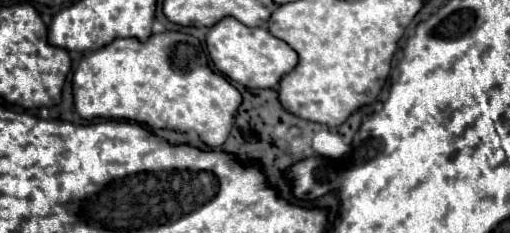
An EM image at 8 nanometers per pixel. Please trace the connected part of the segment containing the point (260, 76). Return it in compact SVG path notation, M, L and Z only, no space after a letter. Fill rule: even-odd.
M236 18L218 20L206 34L210 58L220 74L244 84L246 88L276 88L280 78L298 64L298 54L266 28L248 28Z

